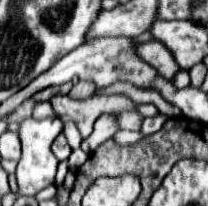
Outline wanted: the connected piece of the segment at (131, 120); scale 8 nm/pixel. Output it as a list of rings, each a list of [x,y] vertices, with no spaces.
[[[123,112],[119,114],[119,124],[123,130],[139,130],[141,126],[141,114],[139,112]]]

